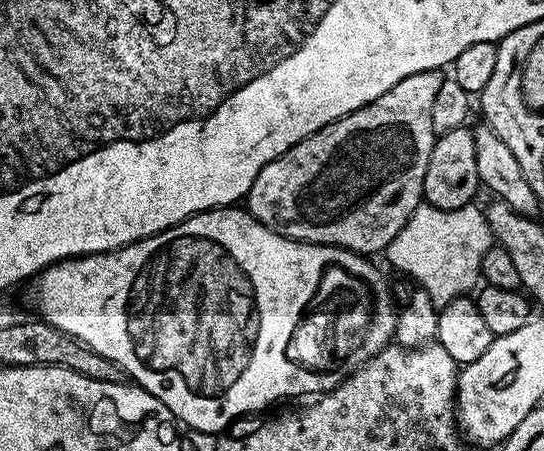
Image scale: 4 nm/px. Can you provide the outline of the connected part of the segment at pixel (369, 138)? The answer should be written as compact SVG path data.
M437 69L408 75L408 79L400 79L400 83L396 83L396 87L384 91L384 95L380 95L380 99L372 99L372 103L368 103L364 107L320 127L320 131L300 139L300 143L296 143L291 149L284 151L284 155L272 159L272 163L265 165L260 171L260 175L256 175L252 187L244 198L245 208L257 221L264 223L280 235L291 237L293 241L309 241L312 245L325 245L327 247L339 245L340 248L351 249L354 253L381 254L390 246L392 239L396 239L396 235L402 230L404 223L408 223L408 219L418 209L419 205L423 204L424 171L428 171L428 159L432 155L432 147L436 140L436 134L432 127L432 103L436 100L437 93L440 92L442 80L444 80L443 74Z

